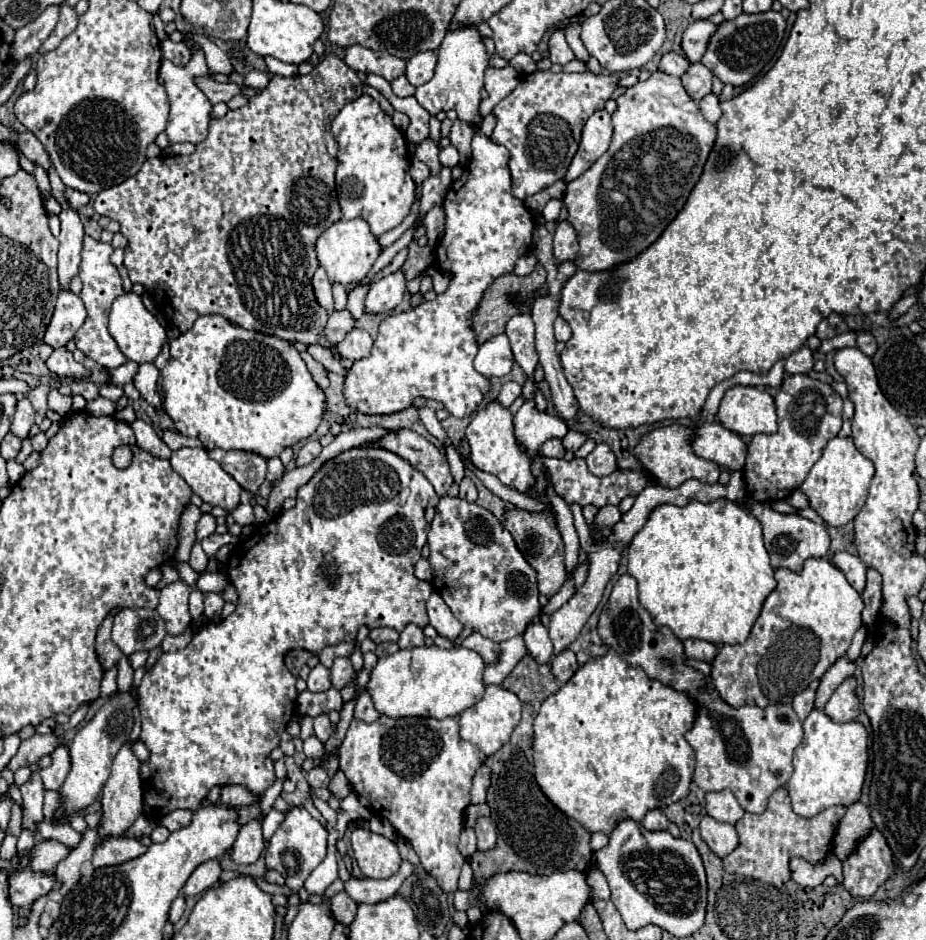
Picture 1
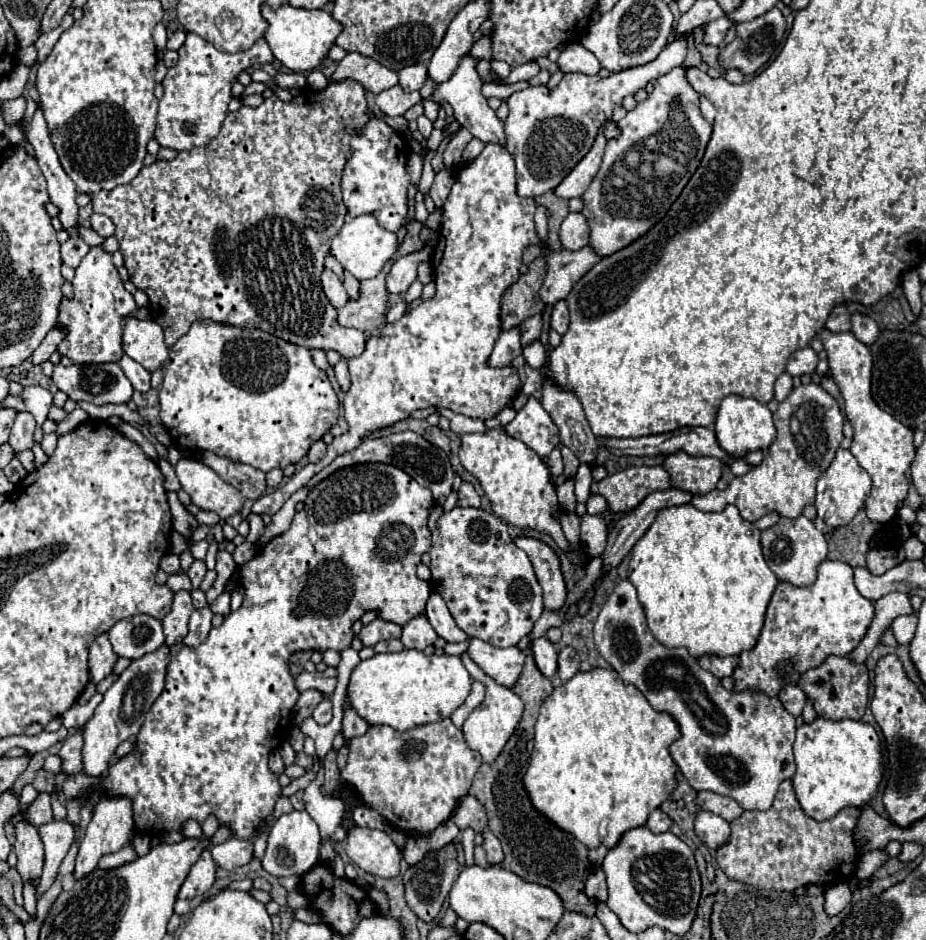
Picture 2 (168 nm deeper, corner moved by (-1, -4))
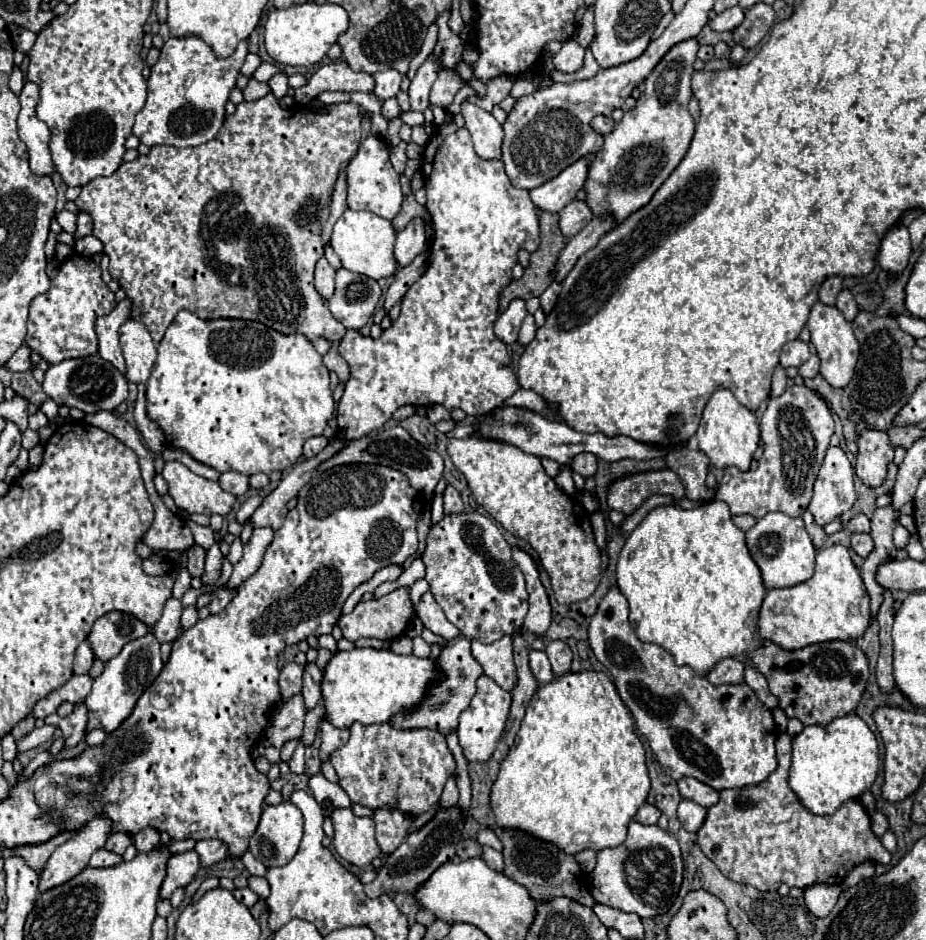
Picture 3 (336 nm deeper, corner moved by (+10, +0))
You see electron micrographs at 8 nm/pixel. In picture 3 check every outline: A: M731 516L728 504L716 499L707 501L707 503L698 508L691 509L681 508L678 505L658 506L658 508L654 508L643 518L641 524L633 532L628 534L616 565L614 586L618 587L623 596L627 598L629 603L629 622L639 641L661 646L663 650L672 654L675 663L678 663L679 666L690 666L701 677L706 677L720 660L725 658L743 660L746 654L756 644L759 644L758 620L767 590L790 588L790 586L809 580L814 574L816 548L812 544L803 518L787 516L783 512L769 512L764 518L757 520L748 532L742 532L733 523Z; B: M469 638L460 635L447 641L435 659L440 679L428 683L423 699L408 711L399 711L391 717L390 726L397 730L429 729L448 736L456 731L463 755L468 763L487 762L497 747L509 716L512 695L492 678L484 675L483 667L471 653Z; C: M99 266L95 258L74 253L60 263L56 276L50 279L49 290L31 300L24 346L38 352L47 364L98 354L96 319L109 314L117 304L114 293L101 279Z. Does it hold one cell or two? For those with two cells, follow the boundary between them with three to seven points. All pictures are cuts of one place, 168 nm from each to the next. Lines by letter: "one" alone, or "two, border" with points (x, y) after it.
A: two, border (744, 532), (746, 548), (760, 572), (762, 585), (766, 590)
B: two, border (483, 675), (475, 682), (475, 693), (468, 705), (458, 715), (456, 730)
C: one

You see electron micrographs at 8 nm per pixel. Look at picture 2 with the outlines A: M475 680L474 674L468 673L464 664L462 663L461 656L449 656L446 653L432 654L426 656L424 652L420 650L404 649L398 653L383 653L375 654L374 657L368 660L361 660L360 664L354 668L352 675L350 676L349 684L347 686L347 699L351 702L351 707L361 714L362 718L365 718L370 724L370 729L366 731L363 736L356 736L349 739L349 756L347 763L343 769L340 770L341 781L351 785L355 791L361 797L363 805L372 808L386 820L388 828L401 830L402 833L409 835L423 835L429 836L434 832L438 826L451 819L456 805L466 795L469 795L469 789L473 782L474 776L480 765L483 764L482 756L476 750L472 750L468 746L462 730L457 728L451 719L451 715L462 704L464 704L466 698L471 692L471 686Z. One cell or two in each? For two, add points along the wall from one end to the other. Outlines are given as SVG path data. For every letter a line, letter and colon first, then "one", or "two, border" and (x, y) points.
A: two, border (450, 717), (414, 725), (405, 730), (398, 730), (384, 724), (370, 725)

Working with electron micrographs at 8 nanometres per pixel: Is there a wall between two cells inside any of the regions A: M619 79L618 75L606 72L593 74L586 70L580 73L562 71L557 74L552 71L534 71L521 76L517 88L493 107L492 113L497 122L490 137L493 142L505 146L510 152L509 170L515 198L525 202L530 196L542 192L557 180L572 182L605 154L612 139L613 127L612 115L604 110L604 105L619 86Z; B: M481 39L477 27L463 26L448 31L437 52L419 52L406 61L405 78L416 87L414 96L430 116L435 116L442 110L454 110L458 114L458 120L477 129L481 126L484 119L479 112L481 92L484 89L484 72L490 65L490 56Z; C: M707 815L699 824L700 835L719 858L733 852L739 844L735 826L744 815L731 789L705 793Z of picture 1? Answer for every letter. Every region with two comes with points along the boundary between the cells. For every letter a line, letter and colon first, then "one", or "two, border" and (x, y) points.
A: two, border (603, 109), (597, 109), (584, 122), (580, 141), (564, 173), (564, 178)
B: two, border (437, 52), (432, 76), (425, 83), (416, 87)
C: two, border (707, 815), (711, 815), (718, 821), (724, 821), (733, 825)

